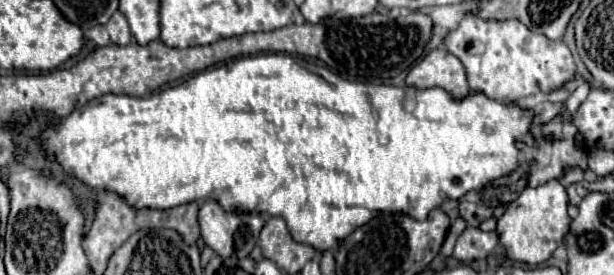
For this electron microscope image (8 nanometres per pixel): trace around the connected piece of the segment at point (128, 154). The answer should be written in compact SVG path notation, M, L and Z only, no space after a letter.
M259 53L255 56L245 56L212 66L204 72L194 74L190 80L180 82L176 86L164 88L160 92L154 92L144 98L136 96L116 96L106 94L100 98L90 100L82 108L74 110L66 120L60 122L60 126L50 126L42 134L42 144L46 152L54 154L54 158L80 178L84 184L92 188L106 188L126 198L126 202L134 208L158 208L168 210L180 204L198 202L198 200L216 200L224 204L224 210L257 211L270 214L270 216L282 216L288 224L288 230L292 232L292 238L302 244L310 244L316 250L334 250L338 244L353 232L356 228L368 223L377 214L383 212L396 212L412 216L414 220L424 220L432 208L438 208L446 198L460 200L460 196L466 196L468 192L482 190L488 182L498 180L502 176L512 174L518 168L518 148L516 142L522 142L524 138L532 138L538 144L550 144L554 142L554 136L532 132L532 118L534 112L512 102L502 104L498 100L492 100L484 96L482 92L474 92L464 96L462 100L452 98L444 88L398 88L398 86L384 86L384 84L362 84L362 82L348 82L338 78L336 74L322 70L322 76L308 70L300 60L286 53Z

